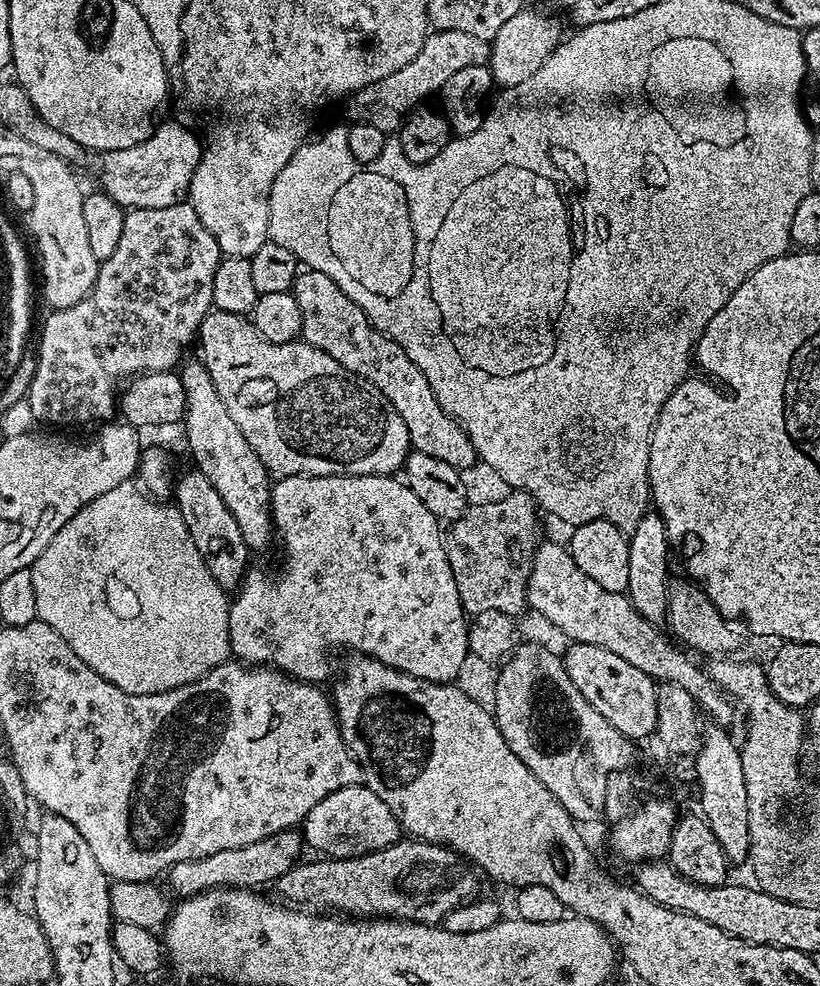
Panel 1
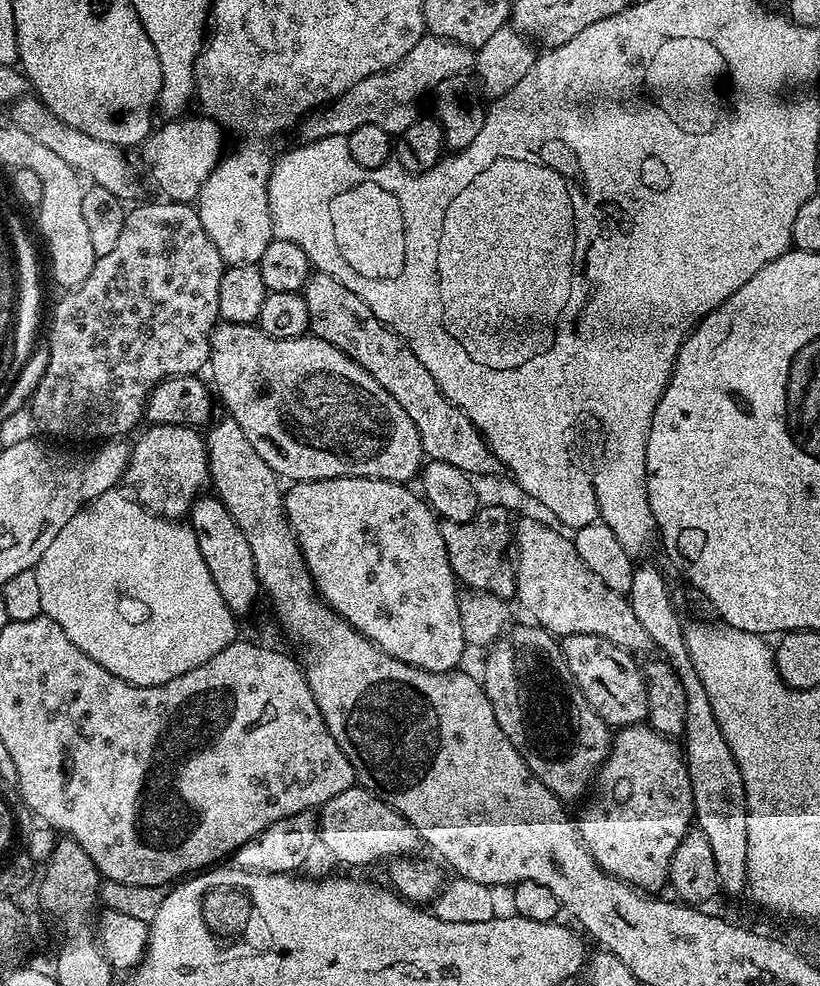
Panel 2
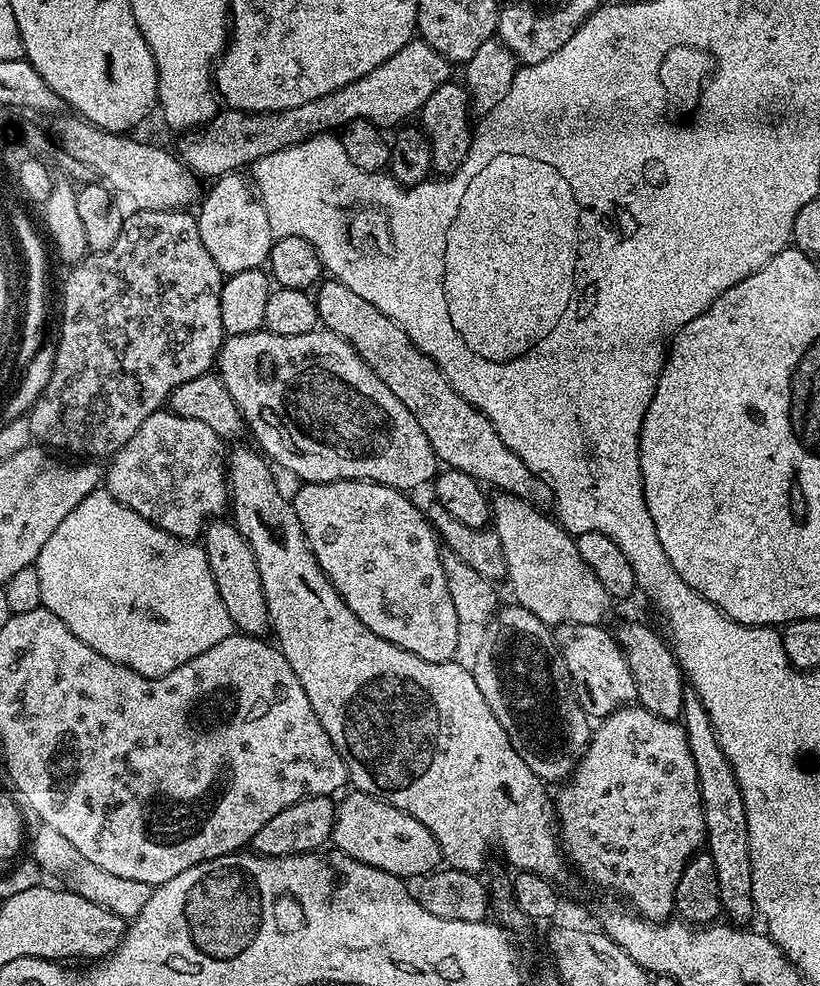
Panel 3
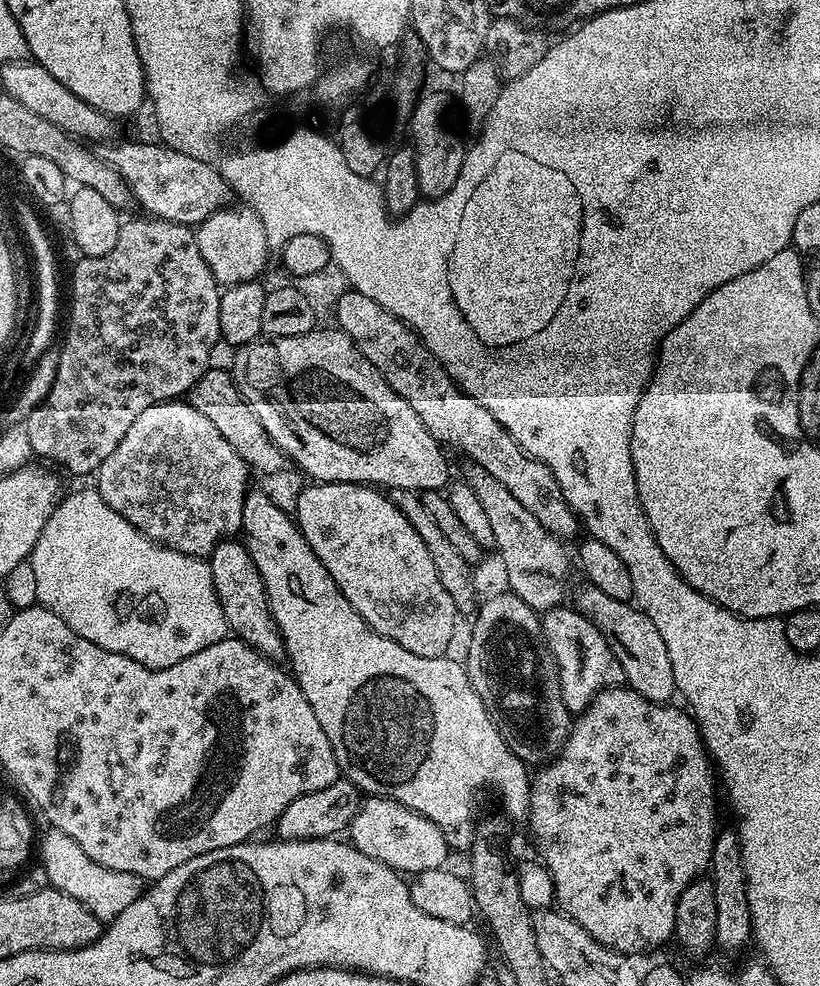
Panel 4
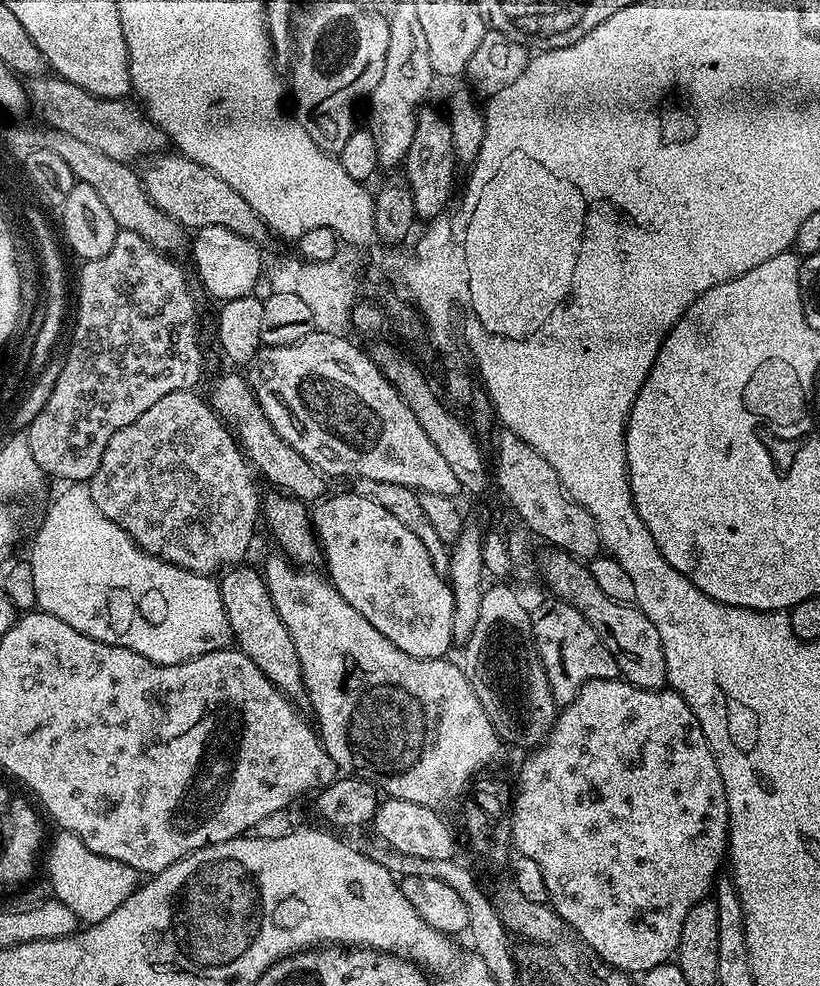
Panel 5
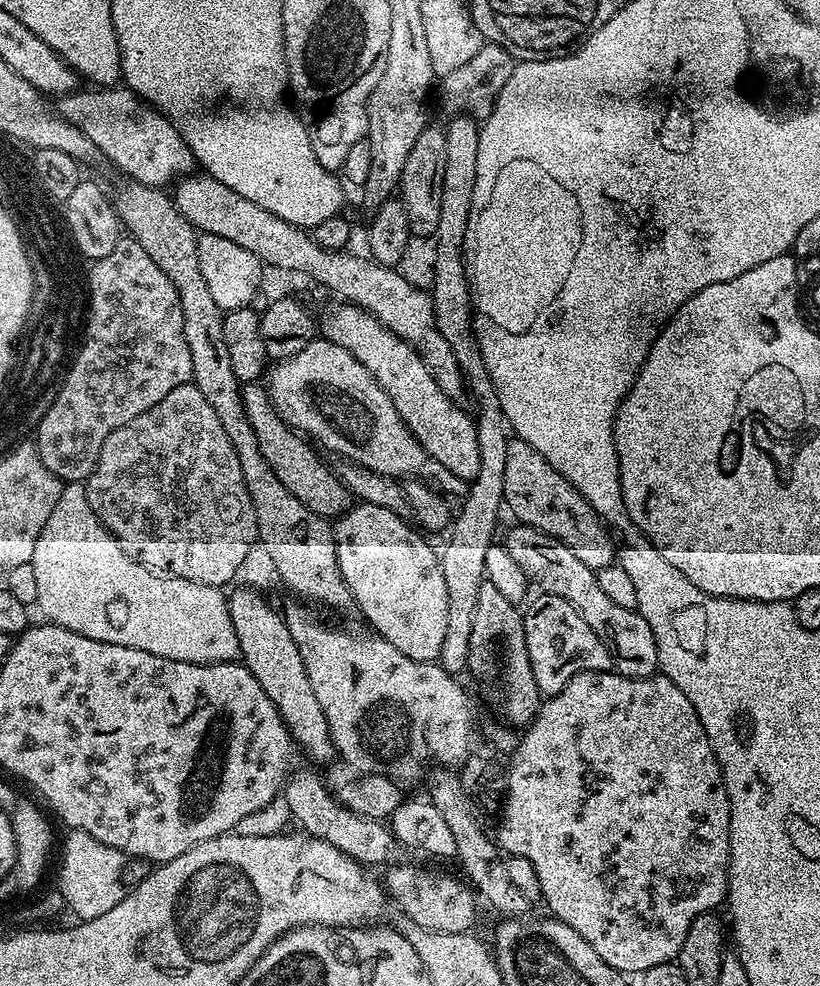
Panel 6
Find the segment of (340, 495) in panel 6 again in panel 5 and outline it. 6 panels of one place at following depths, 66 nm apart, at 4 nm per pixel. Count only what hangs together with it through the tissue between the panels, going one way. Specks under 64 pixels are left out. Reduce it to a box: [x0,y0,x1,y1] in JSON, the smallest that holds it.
[206,371,326,502]

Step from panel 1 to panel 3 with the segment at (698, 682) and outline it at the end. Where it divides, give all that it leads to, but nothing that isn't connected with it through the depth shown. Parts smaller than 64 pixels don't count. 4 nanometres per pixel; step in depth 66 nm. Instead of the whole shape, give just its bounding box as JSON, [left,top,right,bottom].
[490,491,614,625]

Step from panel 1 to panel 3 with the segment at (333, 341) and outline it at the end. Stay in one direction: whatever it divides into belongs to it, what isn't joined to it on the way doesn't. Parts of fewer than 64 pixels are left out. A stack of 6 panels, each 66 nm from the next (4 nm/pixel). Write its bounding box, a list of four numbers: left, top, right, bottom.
[314,278,550,506]

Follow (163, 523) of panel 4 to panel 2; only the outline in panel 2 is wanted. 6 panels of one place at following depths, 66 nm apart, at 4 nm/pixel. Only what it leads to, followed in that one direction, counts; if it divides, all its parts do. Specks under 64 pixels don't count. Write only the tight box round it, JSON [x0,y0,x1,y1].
[123,424,209,521]

